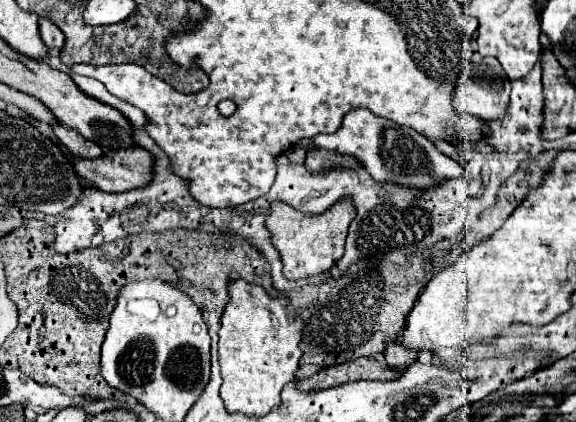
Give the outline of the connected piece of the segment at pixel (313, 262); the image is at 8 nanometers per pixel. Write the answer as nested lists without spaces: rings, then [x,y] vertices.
[[[350,198],[338,200],[338,204],[330,206],[330,210],[318,216],[302,216],[302,212],[290,208],[288,204],[282,204],[282,200],[270,204],[270,216],[266,218],[266,226],[272,232],[274,246],[282,256],[284,276],[288,280],[300,280],[330,270],[344,254],[344,240],[354,216],[356,208]]]

